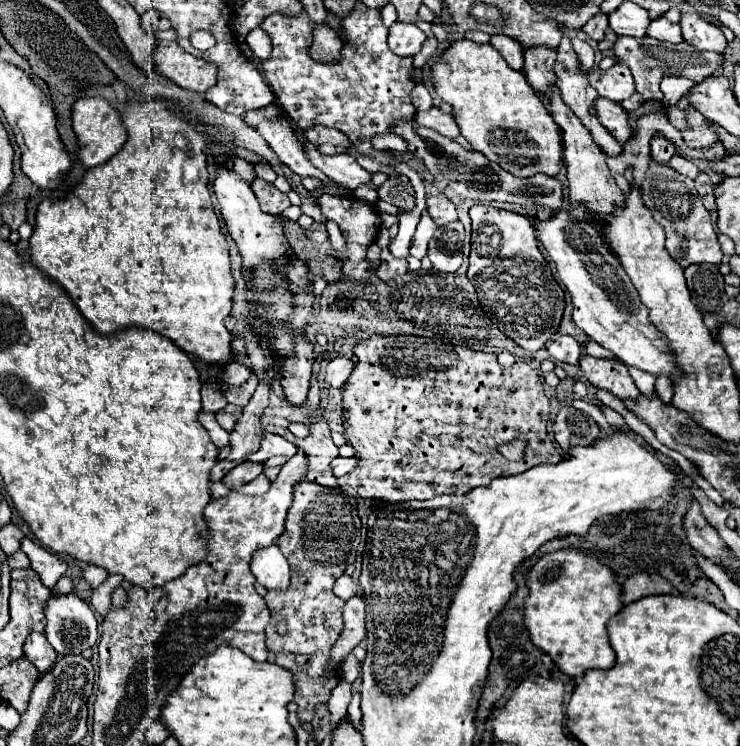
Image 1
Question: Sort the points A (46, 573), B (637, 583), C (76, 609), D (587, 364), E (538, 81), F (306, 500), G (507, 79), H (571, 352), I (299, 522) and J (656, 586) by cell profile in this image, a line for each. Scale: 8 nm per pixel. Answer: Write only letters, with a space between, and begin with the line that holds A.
A
B J
C
D
E
F I
G
H

